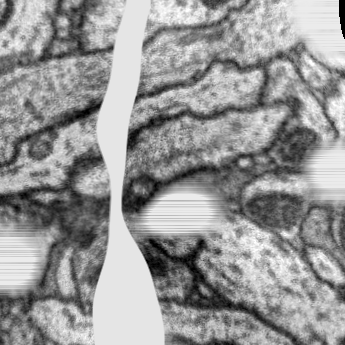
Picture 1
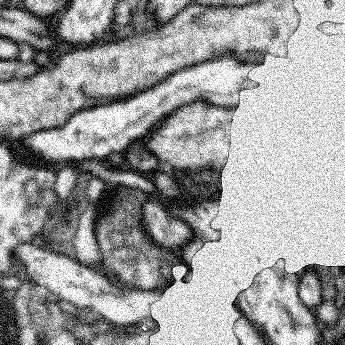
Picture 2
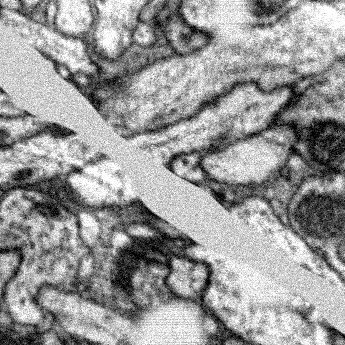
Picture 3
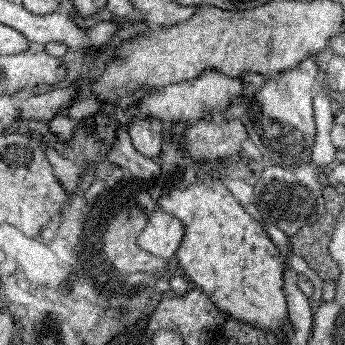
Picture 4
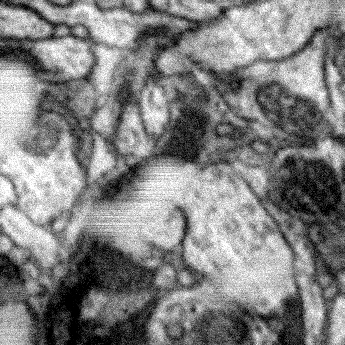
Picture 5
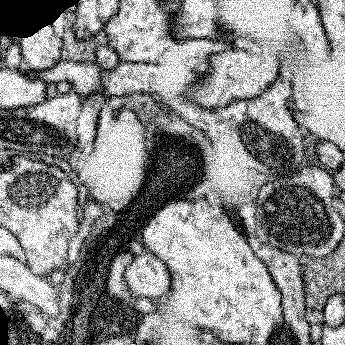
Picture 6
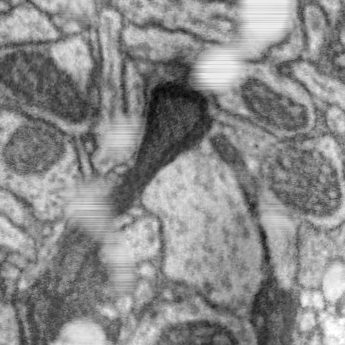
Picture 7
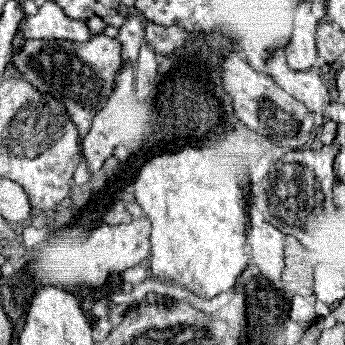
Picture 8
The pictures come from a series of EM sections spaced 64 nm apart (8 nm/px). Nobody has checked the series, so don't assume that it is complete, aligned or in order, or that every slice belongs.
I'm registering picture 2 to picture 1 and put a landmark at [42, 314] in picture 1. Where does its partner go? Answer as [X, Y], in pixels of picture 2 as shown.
[54, 274]

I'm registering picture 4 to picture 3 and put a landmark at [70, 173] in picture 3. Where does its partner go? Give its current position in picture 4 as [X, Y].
[45, 124]

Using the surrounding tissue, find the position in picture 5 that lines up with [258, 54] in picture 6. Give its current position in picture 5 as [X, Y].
[286, 13]

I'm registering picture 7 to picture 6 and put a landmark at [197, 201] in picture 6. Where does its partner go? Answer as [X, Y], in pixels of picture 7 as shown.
[197, 158]

